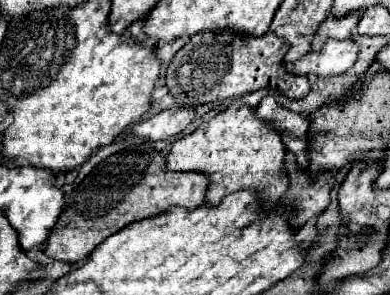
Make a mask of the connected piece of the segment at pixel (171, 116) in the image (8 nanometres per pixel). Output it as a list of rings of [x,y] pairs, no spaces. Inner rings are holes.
[[[178,105],[174,109],[160,111],[158,115],[150,117],[142,123],[136,123],[132,131],[134,131],[134,135],[152,139],[152,141],[170,139],[170,137],[176,137],[178,133],[182,133],[192,123],[192,119],[194,119],[194,109]]]

